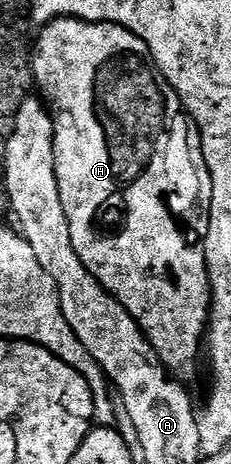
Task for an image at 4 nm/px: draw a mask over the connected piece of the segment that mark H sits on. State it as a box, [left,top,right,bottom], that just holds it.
[33,17,213,375]

